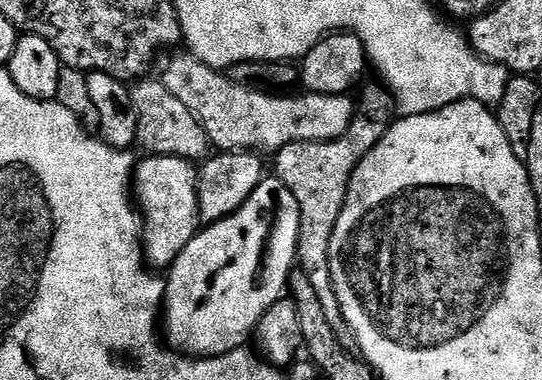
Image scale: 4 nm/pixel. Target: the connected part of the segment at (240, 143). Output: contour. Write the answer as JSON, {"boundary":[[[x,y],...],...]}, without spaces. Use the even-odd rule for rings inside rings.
{"boundary":[[[190,53],[175,55],[163,67],[161,78],[165,89],[177,97],[201,121],[205,133],[210,139],[210,146],[219,151],[253,151],[256,153],[274,153],[280,151],[290,143],[301,141],[331,141],[341,137],[345,129],[355,116],[356,100],[350,94],[346,95],[312,95],[310,93],[291,93],[286,97],[279,95],[265,95],[262,91],[256,91],[254,86],[242,87],[240,83],[234,83],[230,74],[222,70],[210,67],[195,58]]]}

